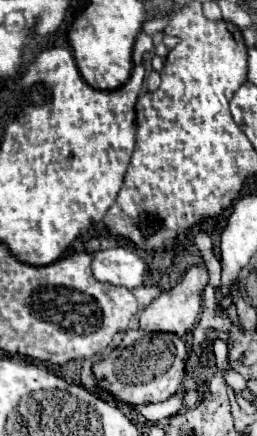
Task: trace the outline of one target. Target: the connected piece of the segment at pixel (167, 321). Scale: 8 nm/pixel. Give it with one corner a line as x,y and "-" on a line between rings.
192,266
182,280
168,292
162,292
156,300
152,300
144,312
140,314
140,330
144,332
174,332
178,336
192,330
194,320
200,314
202,308
202,290
208,284
208,272
204,266

